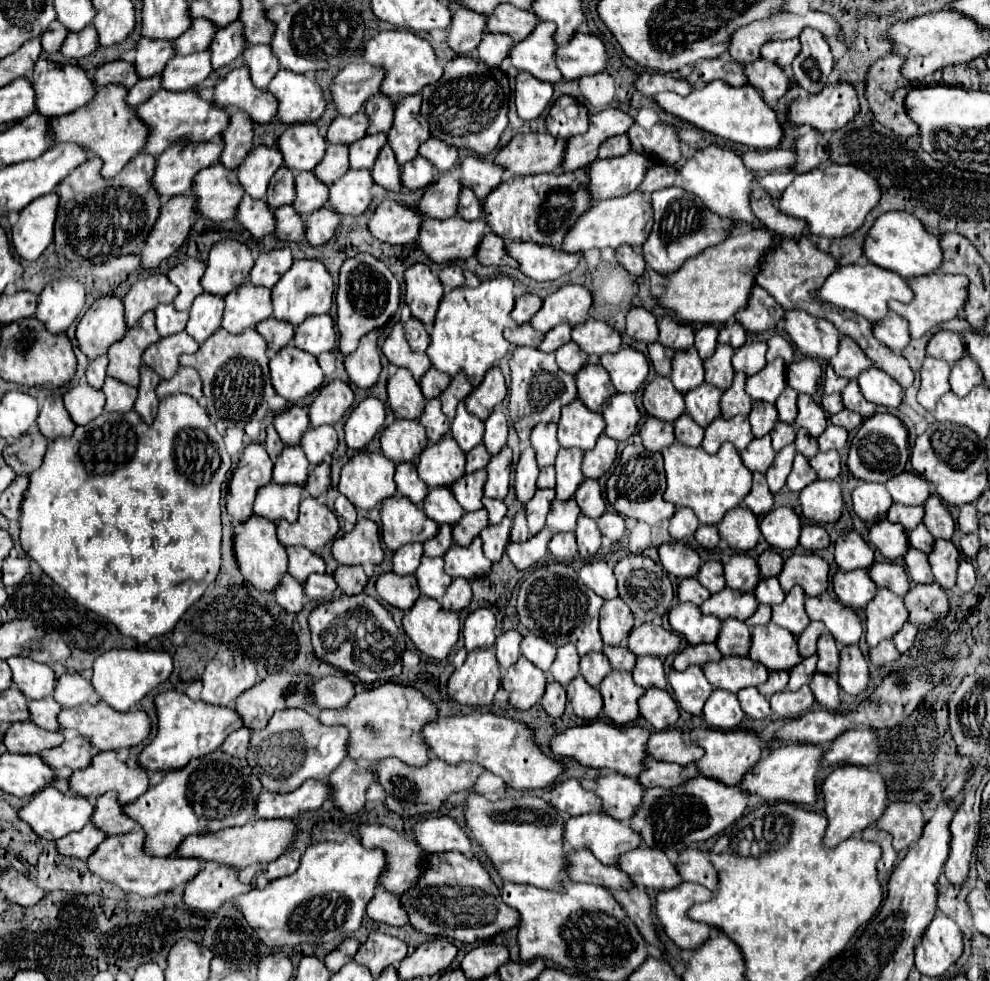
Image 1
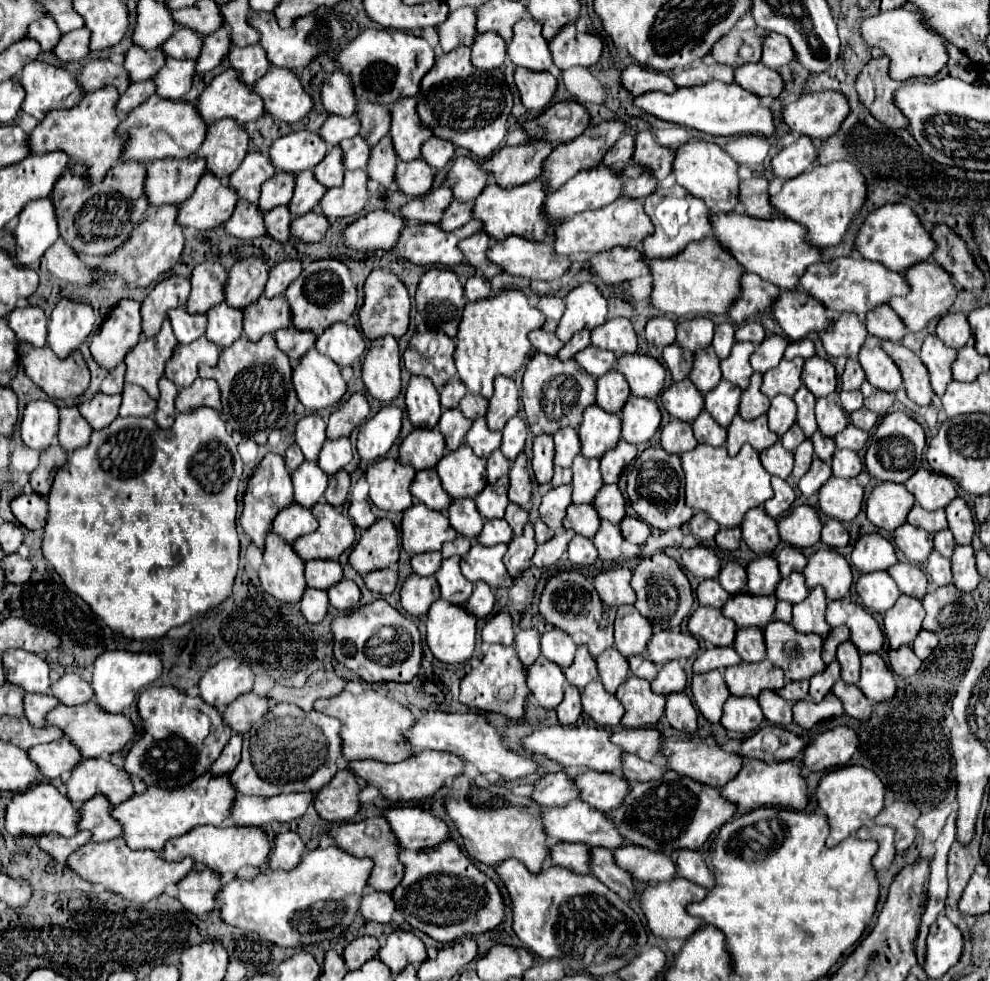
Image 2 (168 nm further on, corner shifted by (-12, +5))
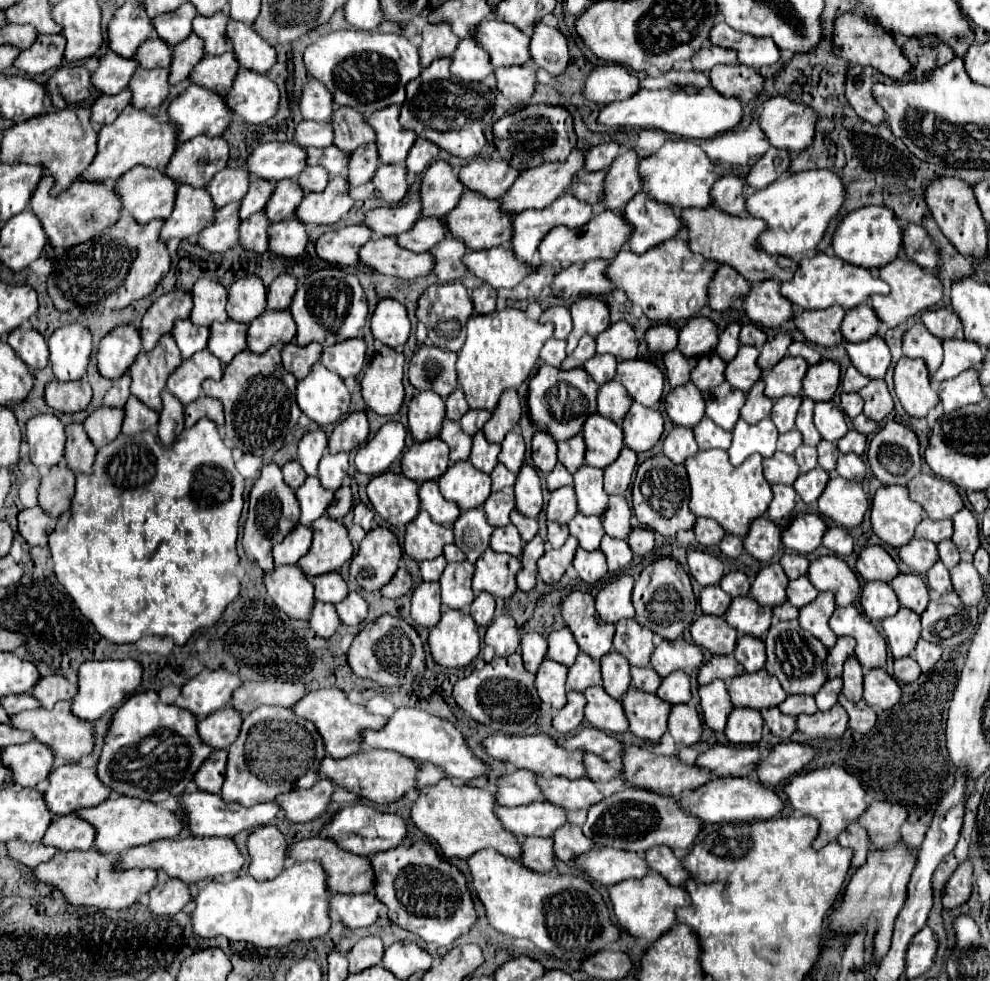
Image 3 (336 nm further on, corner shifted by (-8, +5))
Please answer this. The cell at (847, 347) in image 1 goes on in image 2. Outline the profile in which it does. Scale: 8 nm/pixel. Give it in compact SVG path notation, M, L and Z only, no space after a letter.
M853 313L837 315L833 327L821 333L821 341L829 357L843 355L847 359L855 359L861 347L865 345L865 339L867 339L867 327Z

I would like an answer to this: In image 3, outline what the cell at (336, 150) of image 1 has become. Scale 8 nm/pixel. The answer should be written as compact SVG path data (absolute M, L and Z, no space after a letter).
M305 167L305 171L301 171L297 183L305 193L323 191L329 183L329 175L323 167Z

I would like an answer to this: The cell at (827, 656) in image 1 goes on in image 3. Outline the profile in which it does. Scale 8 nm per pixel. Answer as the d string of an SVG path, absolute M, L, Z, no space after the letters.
M849 657L843 671L843 695L857 703L863 699L863 667L855 657Z

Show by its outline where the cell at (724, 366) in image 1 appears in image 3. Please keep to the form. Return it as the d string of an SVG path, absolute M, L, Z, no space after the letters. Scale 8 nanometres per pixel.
M741 345L737 357L727 363L725 379L743 393L747 393L761 379L761 369L757 367L757 355L759 355L757 347Z

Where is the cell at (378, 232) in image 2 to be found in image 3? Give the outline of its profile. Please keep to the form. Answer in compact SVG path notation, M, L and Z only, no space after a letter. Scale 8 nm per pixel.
M347 225L333 231L323 233L317 243L315 251L317 257L331 267L345 269L357 265L357 253L365 241L369 241L371 229L365 225Z

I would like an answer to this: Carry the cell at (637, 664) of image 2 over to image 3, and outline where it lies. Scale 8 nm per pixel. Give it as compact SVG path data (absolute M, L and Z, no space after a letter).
M631 667L633 687L645 691L645 693L657 693L657 687L661 685L661 677L653 667Z

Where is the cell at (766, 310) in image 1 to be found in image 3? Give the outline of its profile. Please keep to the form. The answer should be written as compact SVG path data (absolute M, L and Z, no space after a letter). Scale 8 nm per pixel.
M719 265L709 285L709 305L715 311L727 311L745 295L745 291L749 291L749 281L743 279L741 273L733 271L733 267Z

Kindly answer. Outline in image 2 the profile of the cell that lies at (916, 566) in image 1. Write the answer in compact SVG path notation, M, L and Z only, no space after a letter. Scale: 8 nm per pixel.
M931 551L925 569L927 569L933 585L937 585L937 587L947 585L947 583L953 581L953 577L951 577L951 561L945 559L943 555L937 555L937 551Z

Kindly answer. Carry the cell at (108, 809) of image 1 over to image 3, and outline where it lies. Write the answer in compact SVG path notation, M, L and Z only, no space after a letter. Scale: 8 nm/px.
M75 813L69 815L55 815L53 823L49 825L49 831L45 833L45 839L41 839L43 845L51 845L59 851L87 851L93 847L95 829L93 825L79 819Z

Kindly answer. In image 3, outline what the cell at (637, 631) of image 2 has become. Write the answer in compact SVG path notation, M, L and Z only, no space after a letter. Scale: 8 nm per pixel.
M623 619L617 623L615 649L629 659L635 667L649 667L651 655L655 651L653 631L641 627L635 619Z

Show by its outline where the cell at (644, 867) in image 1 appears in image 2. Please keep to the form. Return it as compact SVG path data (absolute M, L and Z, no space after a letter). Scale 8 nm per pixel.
M627 843L619 847L615 853L615 861L621 869L633 875L633 879L651 883L651 881L665 881L675 879L675 863L669 855L661 851L649 851L645 847L637 847Z

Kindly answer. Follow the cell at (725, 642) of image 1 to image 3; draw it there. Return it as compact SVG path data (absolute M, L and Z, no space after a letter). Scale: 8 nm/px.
M741 635L737 641L737 647L733 651L733 657L745 667L747 673L755 673L765 667L765 643L763 639Z

